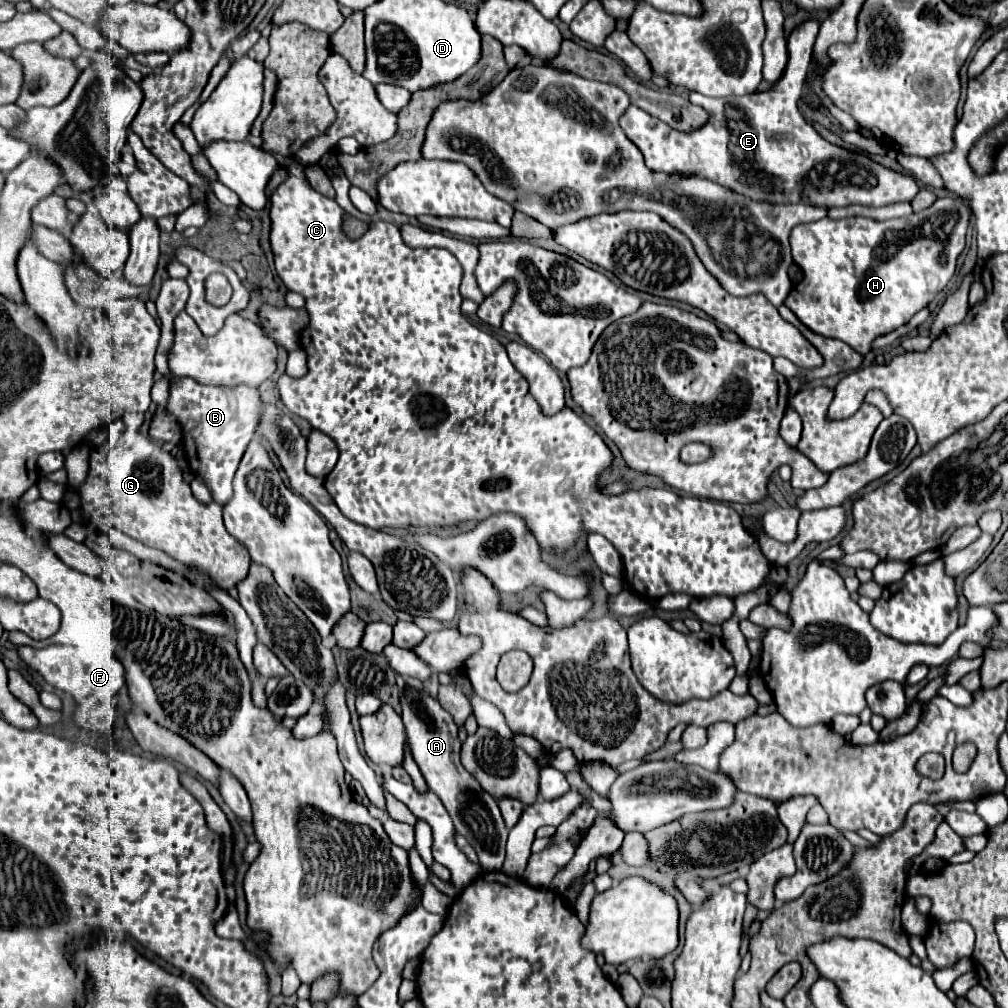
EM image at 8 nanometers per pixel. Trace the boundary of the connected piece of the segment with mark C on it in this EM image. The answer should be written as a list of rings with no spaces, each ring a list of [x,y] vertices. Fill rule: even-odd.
[[[290,157],[284,163],[284,167],[288,169],[288,179],[272,193],[270,207],[268,207],[268,215],[272,223],[270,247],[274,253],[274,267],[278,277],[282,279],[288,291],[296,291],[306,299],[304,309],[310,321],[300,333],[300,345],[308,355],[308,373],[302,379],[292,379],[288,375],[282,375],[278,379],[278,391],[290,413],[304,417],[314,429],[332,437],[334,443],[338,445],[338,451],[340,451],[338,463],[334,471],[330,471],[330,475],[326,477],[324,485],[328,493],[334,497],[344,517],[360,525],[366,525],[370,529],[384,529],[384,527],[408,529],[408,527],[420,527],[420,525],[448,527],[468,519],[482,521],[498,511],[512,511],[512,513],[518,513],[522,519],[526,519],[540,547],[554,553],[568,549],[582,531],[600,533],[620,551],[624,567],[626,567],[628,585],[642,597],[650,597],[650,599],[660,599],[662,595],[674,593],[674,591],[690,593],[694,597],[726,595],[734,599],[742,593],[756,591],[764,583],[764,577],[770,571],[770,563],[762,555],[760,545],[756,543],[756,537],[742,527],[740,515],[730,505],[710,499],[678,495],[666,489],[640,489],[640,491],[628,491],[628,493],[612,495],[612,497],[602,495],[598,491],[596,479],[612,463],[610,449],[604,445],[602,437],[592,427],[588,427],[572,409],[564,407],[562,413],[556,413],[554,417],[542,415],[542,411],[538,409],[538,403],[534,401],[534,397],[530,397],[528,382],[514,369],[514,365],[506,357],[506,349],[494,337],[476,329],[476,326],[460,313],[463,297],[458,287],[464,273],[462,273],[462,265],[450,251],[440,247],[412,249],[404,245],[398,227],[386,221],[370,223],[370,229],[360,239],[350,239],[342,231],[342,219],[340,219],[340,215],[346,215],[346,211],[334,199],[328,199],[310,187],[304,175],[304,167],[294,157]],[[486,481],[504,481],[506,485],[500,489],[484,489],[482,485]]]

